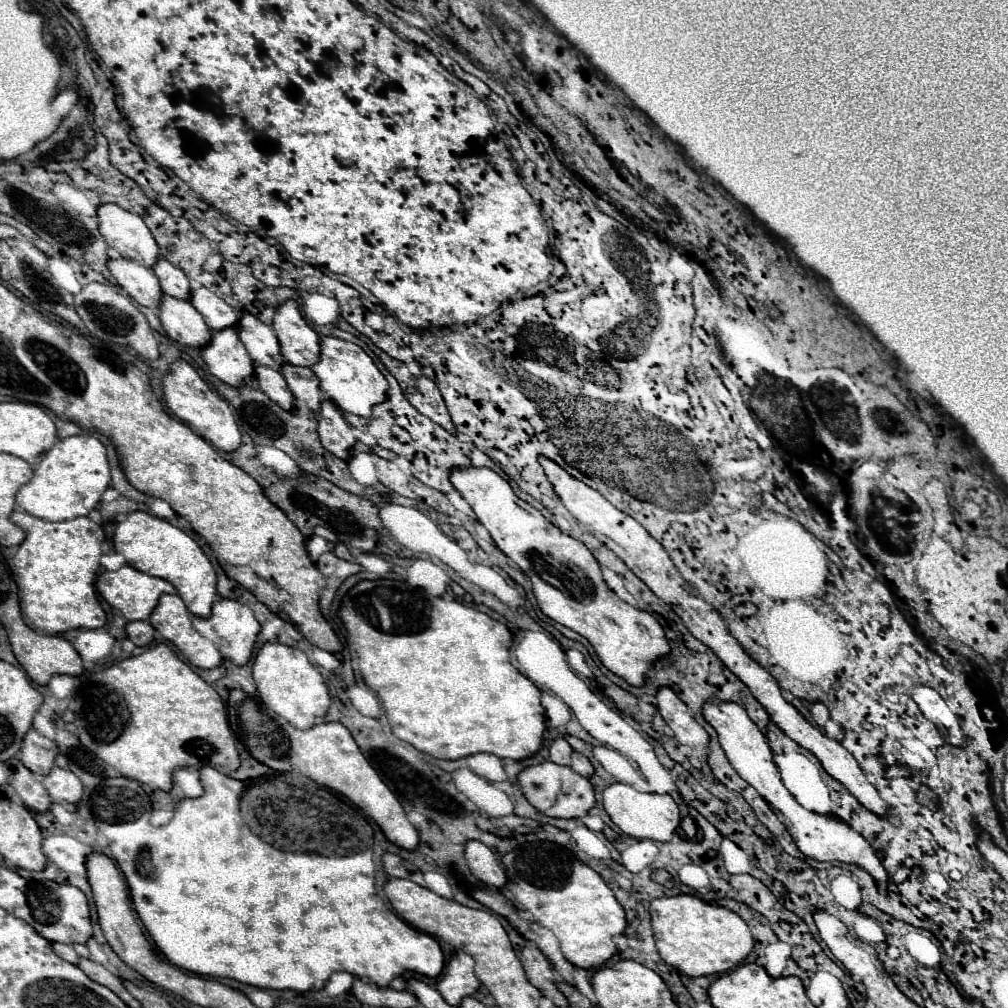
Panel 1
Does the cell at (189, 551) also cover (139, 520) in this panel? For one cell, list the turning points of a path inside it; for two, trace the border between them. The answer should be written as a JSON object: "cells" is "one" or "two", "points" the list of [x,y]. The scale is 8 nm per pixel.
{"cells":"one","points":[[171,533]]}

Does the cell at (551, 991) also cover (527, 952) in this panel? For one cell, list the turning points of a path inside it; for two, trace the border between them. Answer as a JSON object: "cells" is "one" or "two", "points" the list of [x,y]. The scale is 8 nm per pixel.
{"cells":"one","points":[[543,984]]}

